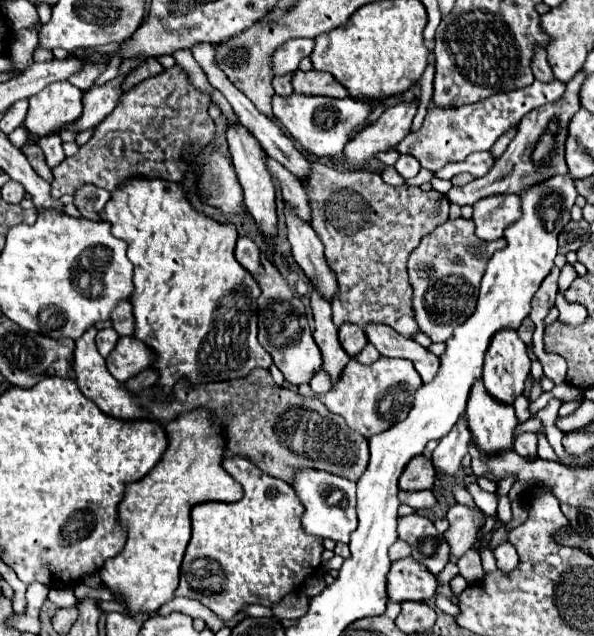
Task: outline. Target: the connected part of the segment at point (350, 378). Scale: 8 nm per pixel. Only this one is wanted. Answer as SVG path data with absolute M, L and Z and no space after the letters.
M381 355L371 365L354 365L354 361L350 360L339 381L327 393L315 393L307 383L299 385L299 393L303 397L319 399L331 413L341 415L353 431L369 439L377 433L387 431L389 427L407 417L407 413L413 407L415 393L421 385L423 381L411 361Z

